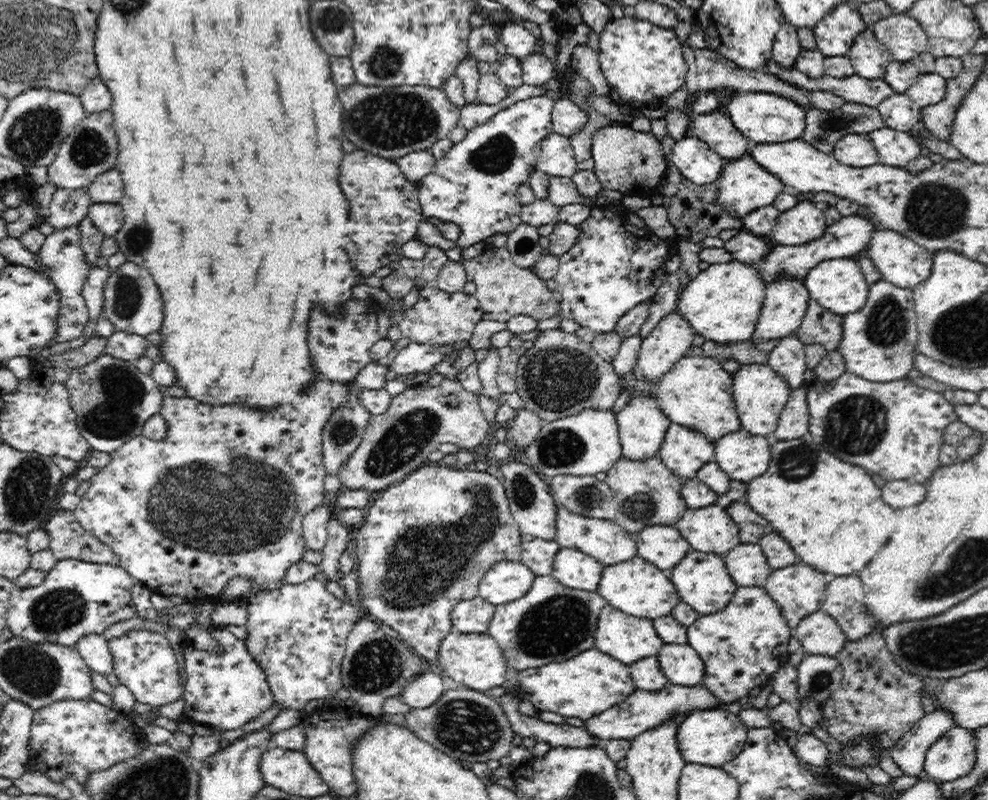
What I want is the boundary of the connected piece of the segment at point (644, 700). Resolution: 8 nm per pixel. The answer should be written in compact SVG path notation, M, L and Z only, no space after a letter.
M667 684L659 691L635 690L626 697L624 702L612 706L609 710L602 712L598 716L588 718L583 721L586 733L592 737L603 741L616 739L633 739L638 734L652 730L654 726L660 726L666 719L672 719L677 715L690 715L695 711L718 709L725 707L706 687L698 686L678 686Z

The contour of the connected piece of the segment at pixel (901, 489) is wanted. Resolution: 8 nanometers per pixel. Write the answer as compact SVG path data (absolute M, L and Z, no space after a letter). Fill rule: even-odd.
M887 481L882 488L882 498L892 508L906 508L922 502L926 486L916 481Z

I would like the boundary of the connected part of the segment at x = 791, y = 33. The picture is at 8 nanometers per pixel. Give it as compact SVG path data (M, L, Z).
M783 21L773 42L772 60L782 69L794 69L801 50L797 28Z

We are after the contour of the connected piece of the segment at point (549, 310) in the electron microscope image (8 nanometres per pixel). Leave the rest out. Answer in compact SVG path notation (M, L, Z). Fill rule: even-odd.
M486 246L480 255L462 262L467 281L475 286L475 298L479 301L484 318L496 322L508 322L513 316L525 314L536 320L546 320L560 311L561 306L552 300L552 291L530 269L522 268L513 261L507 248Z

